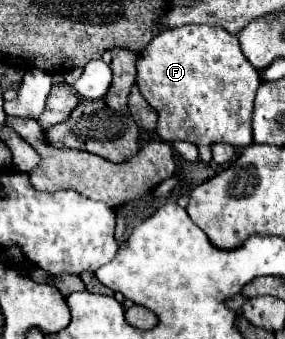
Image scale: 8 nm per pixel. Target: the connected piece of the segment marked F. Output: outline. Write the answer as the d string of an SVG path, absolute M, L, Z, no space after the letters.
M183 25L161 31L137 59L137 85L159 115L155 133L167 143L251 145L251 115L259 83L259 71L243 55L237 35L215 25Z

